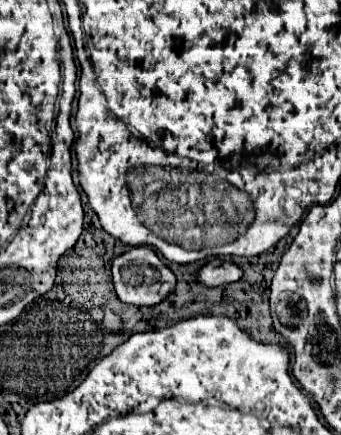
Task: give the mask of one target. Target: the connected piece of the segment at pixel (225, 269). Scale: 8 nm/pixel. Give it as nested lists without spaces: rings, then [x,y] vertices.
[[[214,258],[210,262],[206,262],[200,270],[198,270],[198,282],[202,282],[204,286],[222,286],[222,284],[230,284],[240,280],[242,270],[226,260]]]

